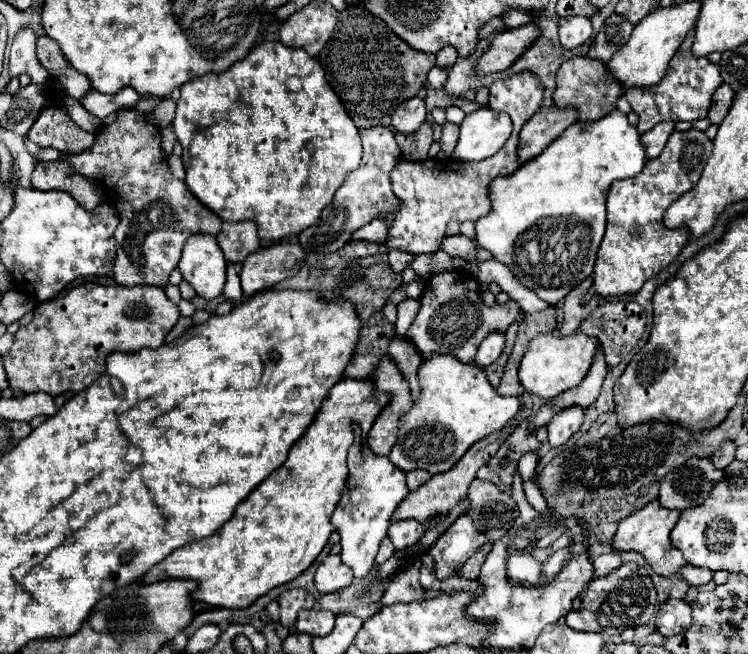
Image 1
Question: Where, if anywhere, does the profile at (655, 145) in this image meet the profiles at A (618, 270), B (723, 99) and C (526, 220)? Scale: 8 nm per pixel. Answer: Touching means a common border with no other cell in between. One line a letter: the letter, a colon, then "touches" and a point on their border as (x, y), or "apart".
A: touches (663, 147)
B: apart
C: touches (644, 147)

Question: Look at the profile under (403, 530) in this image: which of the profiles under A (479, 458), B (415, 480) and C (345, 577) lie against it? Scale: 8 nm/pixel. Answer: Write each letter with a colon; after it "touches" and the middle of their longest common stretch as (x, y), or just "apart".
A: touches (410, 518)
B: apart
C: apart

